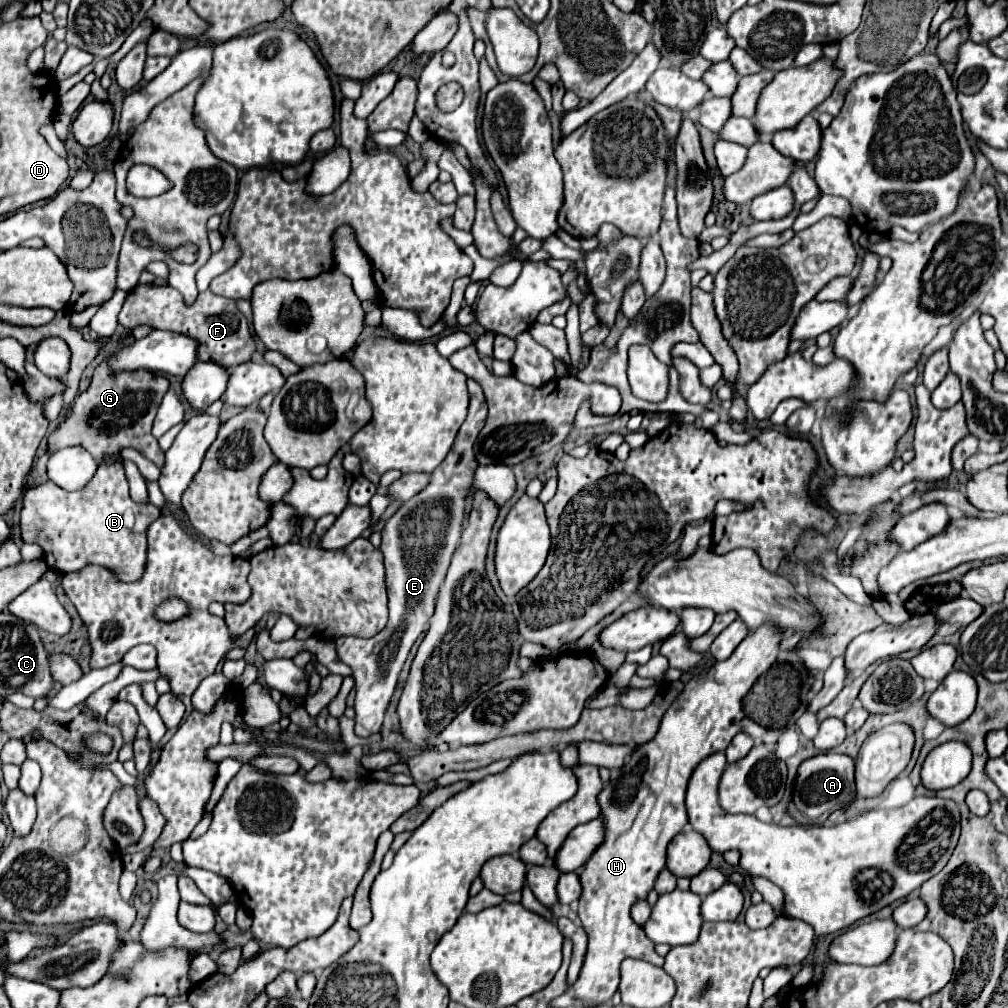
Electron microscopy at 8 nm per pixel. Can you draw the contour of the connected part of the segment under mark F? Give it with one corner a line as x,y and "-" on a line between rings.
137,284
123,304
119,312
119,324
125,330
133,330
141,324
147,324
157,330
179,332
193,338
197,346
197,360
201,362
215,362
223,368
231,368
243,362
249,362
255,354
255,340
249,330
249,322
245,314
237,308
235,300
223,298
205,290
203,296
197,296
195,304
187,306
183,296
175,292
171,286
155,286
155,284

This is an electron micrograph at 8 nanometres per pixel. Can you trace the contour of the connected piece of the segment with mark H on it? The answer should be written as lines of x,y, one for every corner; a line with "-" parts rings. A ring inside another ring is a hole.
763,624
749,632
729,660
715,662
705,672
693,676
665,712
655,738
639,744
625,758
621,776
605,786
607,796
599,798
605,838
579,870
583,892
579,896
577,914
589,936
589,950
581,976
571,988
575,990
575,998
583,1004
593,1006
611,1000
619,986
619,966
625,958
639,958
663,966
663,958
653,948
655,944
647,940
643,928
631,920
629,910
653,888
657,874
665,868
667,844
687,824
685,790
695,766
705,756
725,750
739,732
765,744
775,744
781,735
781,730
759,728
741,708
741,700
755,682
755,676
769,670
777,660
781,640
783,632
779,632
775,624
-
615,796
631,796
631,800
619,802

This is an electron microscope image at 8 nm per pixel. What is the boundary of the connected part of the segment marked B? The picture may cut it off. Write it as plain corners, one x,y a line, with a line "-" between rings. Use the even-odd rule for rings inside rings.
99,464
95,476
83,490
67,492
57,484
43,482
23,496
21,538
43,548
49,568
59,572
79,570
87,564
103,564
121,582
139,580
147,558
147,528
161,516
151,502
133,502
123,476
123,466
-
49,556
49,558
47,558

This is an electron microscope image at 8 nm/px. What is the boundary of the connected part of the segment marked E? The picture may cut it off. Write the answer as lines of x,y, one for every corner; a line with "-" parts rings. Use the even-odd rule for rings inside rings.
469,380
469,414
461,424
455,442
445,456
443,464
435,468
431,480
425,490
405,502
385,524
381,530
381,552
385,556
385,582
389,594
389,622
387,626
373,638
355,638
341,636
335,638
337,656
353,668
355,678
355,734
371,736
379,732
383,714
389,706
393,690
397,686
399,672
405,664
405,658
421,636
435,610
435,592
439,592
439,584
447,574
447,564
451,560
451,552
457,548
461,538
461,520
463,520
463,488
471,484
471,472
475,472
477,464
473,458
473,444
479,428
487,418
487,404
479,384

